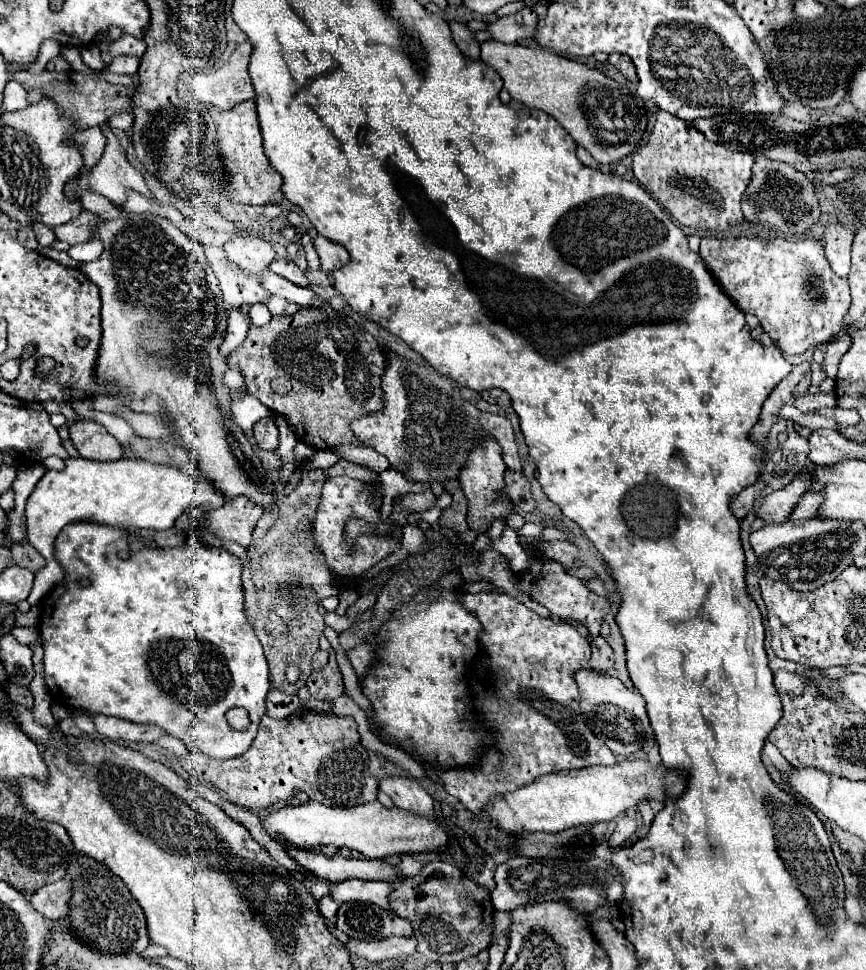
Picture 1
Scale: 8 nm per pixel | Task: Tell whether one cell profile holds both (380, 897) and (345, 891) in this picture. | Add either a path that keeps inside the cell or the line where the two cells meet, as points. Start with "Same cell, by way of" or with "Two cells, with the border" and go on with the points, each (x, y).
Same cell, by way of (363, 893)

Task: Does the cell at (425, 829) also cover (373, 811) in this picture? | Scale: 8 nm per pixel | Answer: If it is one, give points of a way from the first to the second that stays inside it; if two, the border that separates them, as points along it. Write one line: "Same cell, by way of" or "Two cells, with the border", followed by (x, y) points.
Same cell, by way of (397, 828)

